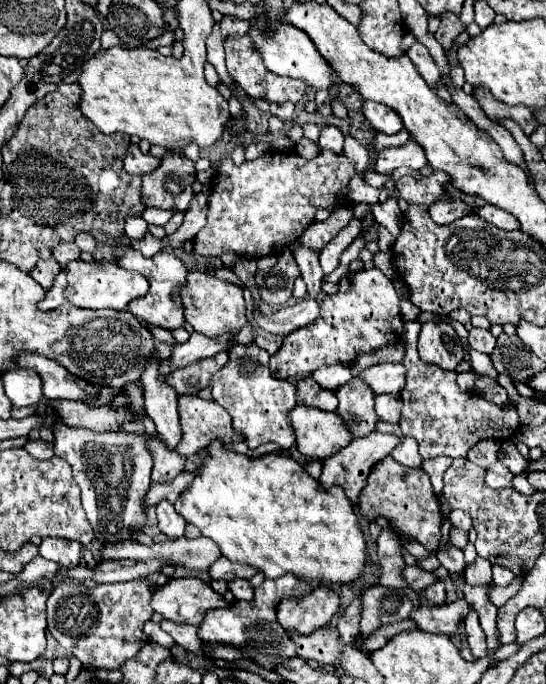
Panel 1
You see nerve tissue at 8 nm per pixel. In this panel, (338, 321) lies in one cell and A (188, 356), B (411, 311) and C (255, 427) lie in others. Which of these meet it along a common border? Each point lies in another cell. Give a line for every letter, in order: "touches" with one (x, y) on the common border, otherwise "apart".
A: apart
B: touches (400, 311)
C: touches (273, 375)

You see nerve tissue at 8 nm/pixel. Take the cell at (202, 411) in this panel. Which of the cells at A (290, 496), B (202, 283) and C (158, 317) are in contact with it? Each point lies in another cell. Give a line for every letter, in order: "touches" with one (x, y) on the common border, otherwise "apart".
A: touches (216, 441)
B: apart
C: apart

